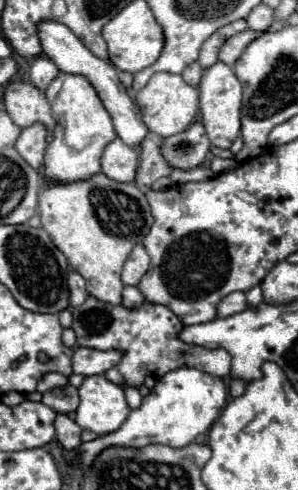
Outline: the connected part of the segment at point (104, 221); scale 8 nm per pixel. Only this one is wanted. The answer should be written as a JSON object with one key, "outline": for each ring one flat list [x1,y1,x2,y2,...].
{"outline":[[43,165,39,167,39,173,39,217,43,229,51,235,55,247,67,257,69,265,85,277,89,295,119,305,123,291,121,267,133,245,143,241,153,225,145,195,135,183,115,183,103,173,79,183,49,181,43,177]]}

